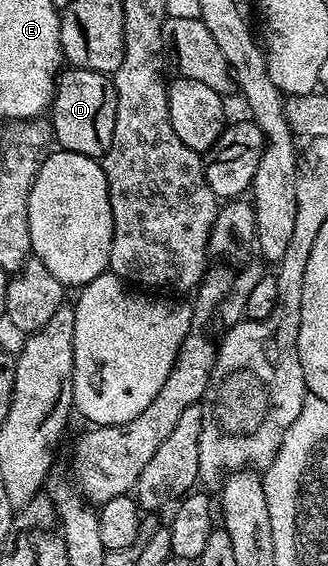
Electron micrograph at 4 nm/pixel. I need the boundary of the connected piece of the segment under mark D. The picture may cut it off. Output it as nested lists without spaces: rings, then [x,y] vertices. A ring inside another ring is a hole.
[[[67,68],[56,77],[49,121],[54,141],[62,149],[86,158],[102,159],[113,140],[113,124],[116,120],[117,92],[114,81],[108,75],[96,70]]]

